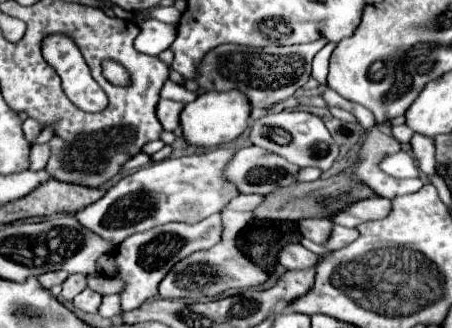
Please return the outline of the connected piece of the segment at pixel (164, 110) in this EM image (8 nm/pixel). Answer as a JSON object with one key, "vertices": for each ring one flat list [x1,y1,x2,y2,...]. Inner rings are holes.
{"vertices":[[159,100,157,102,157,108,155,108,155,114,157,114,157,120,161,122,161,126,165,130,175,130,179,128,179,114,183,110,185,104,181,102,175,102,175,100]]}

